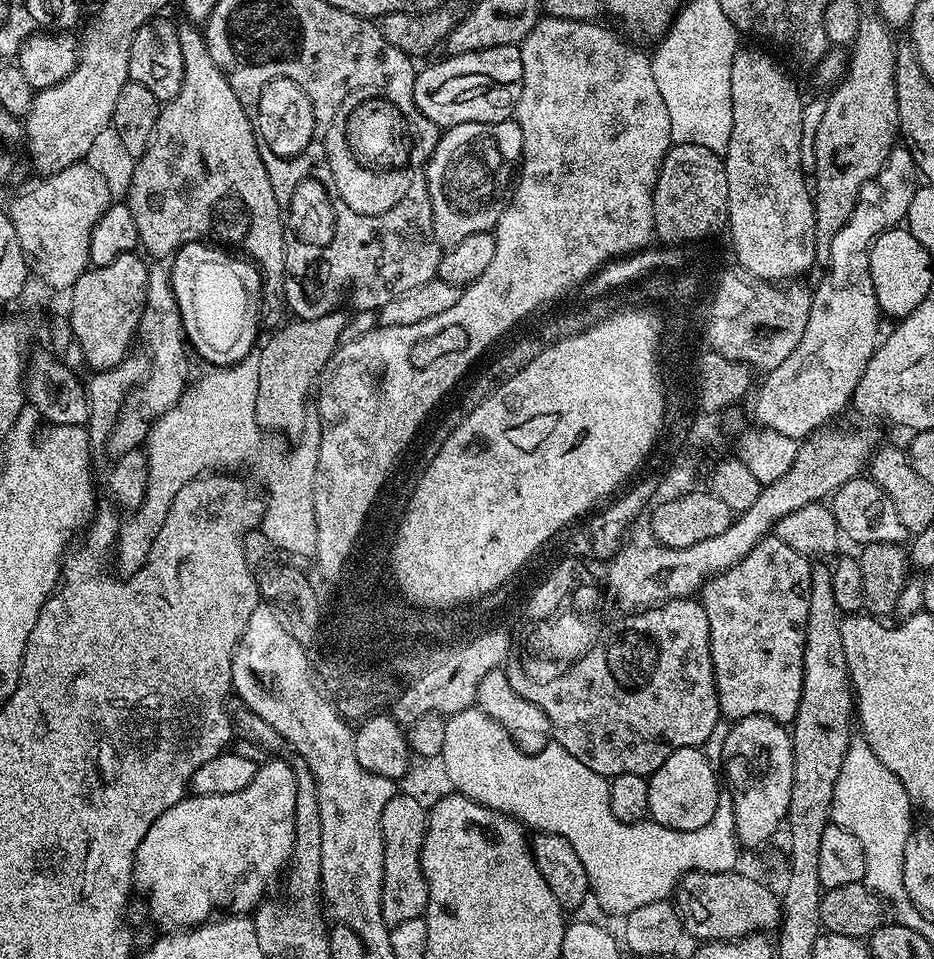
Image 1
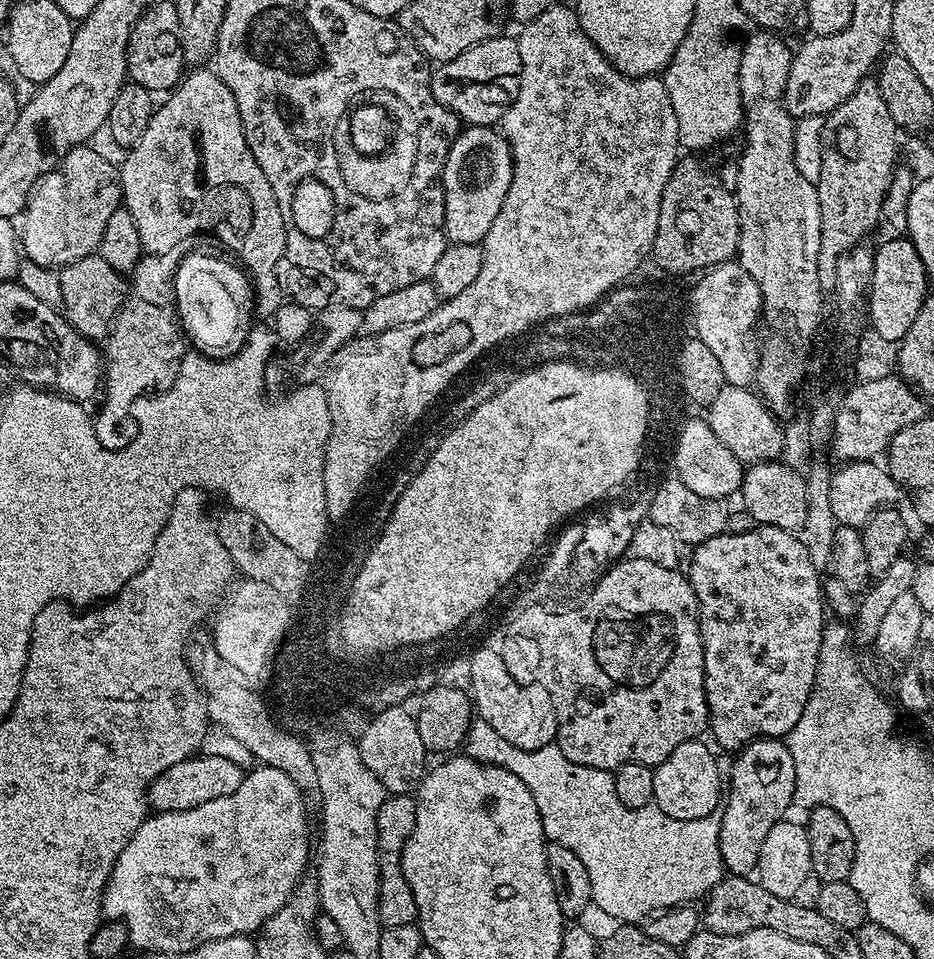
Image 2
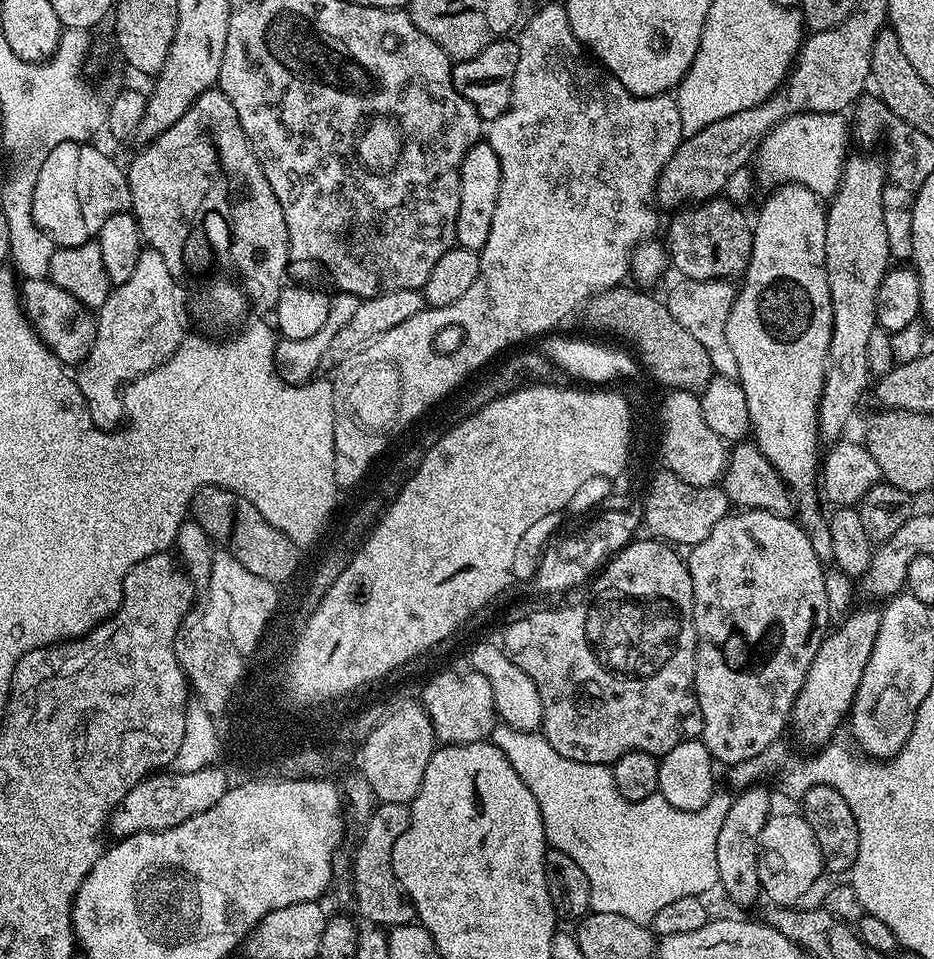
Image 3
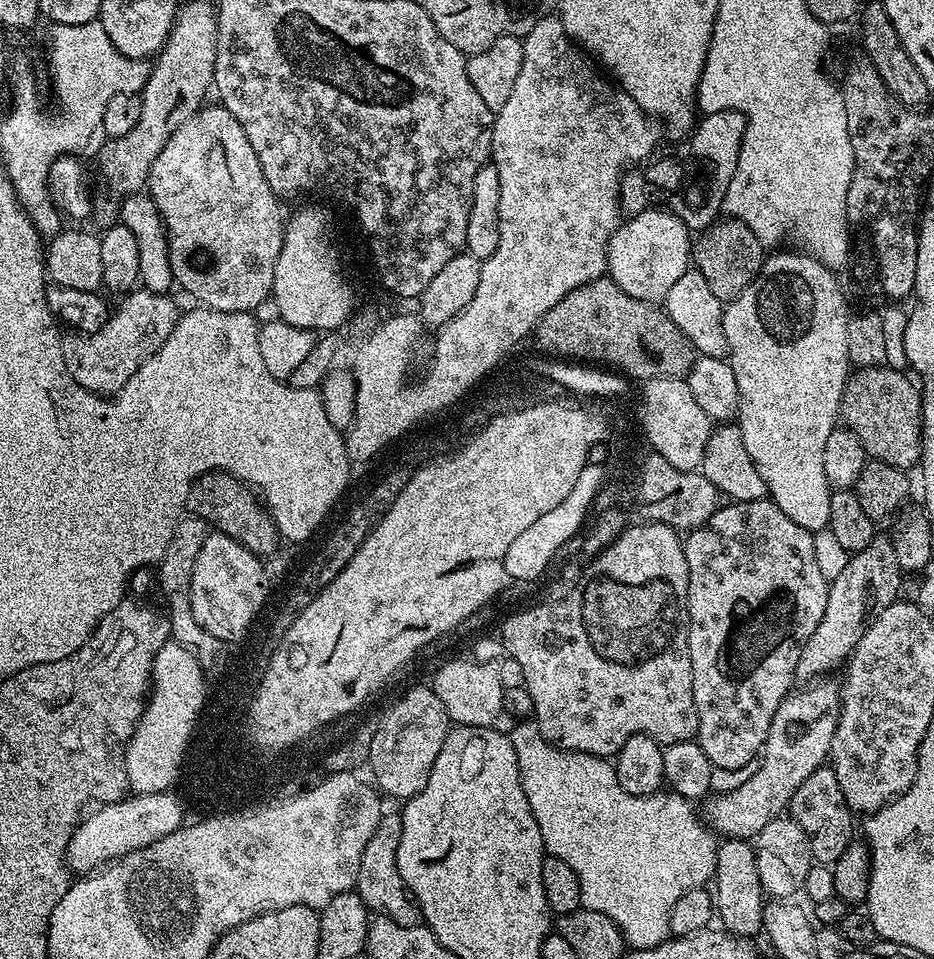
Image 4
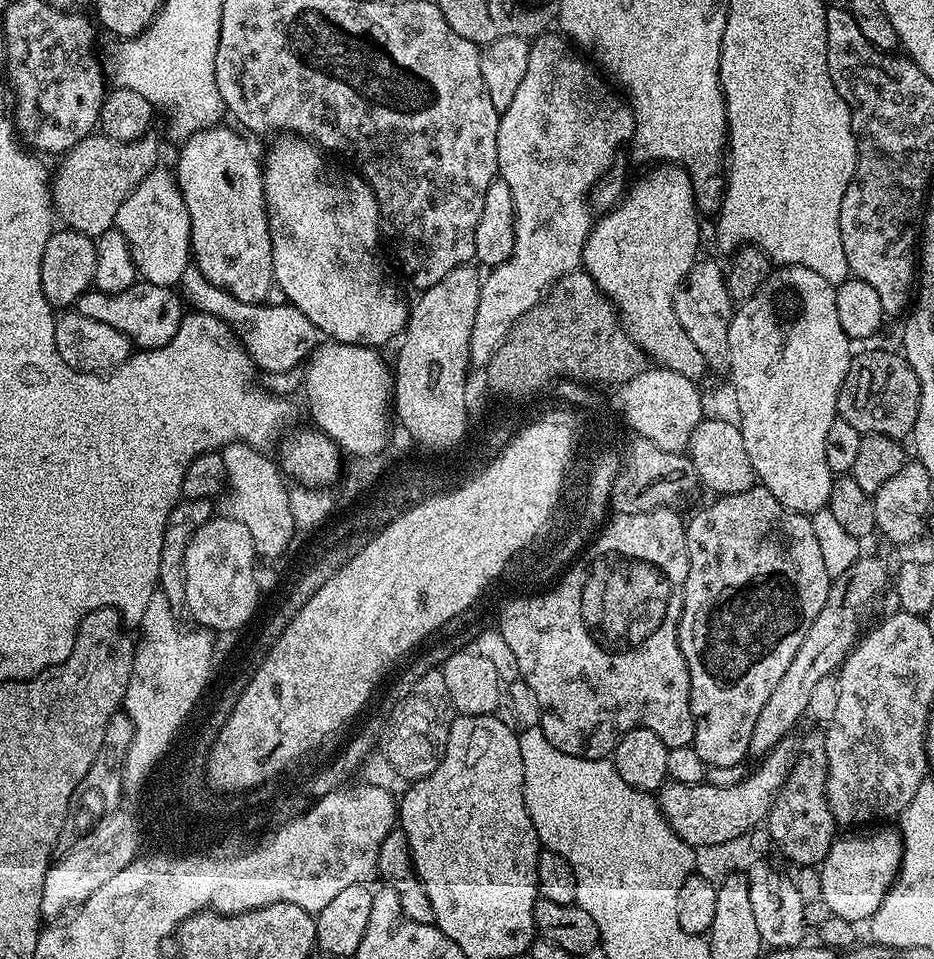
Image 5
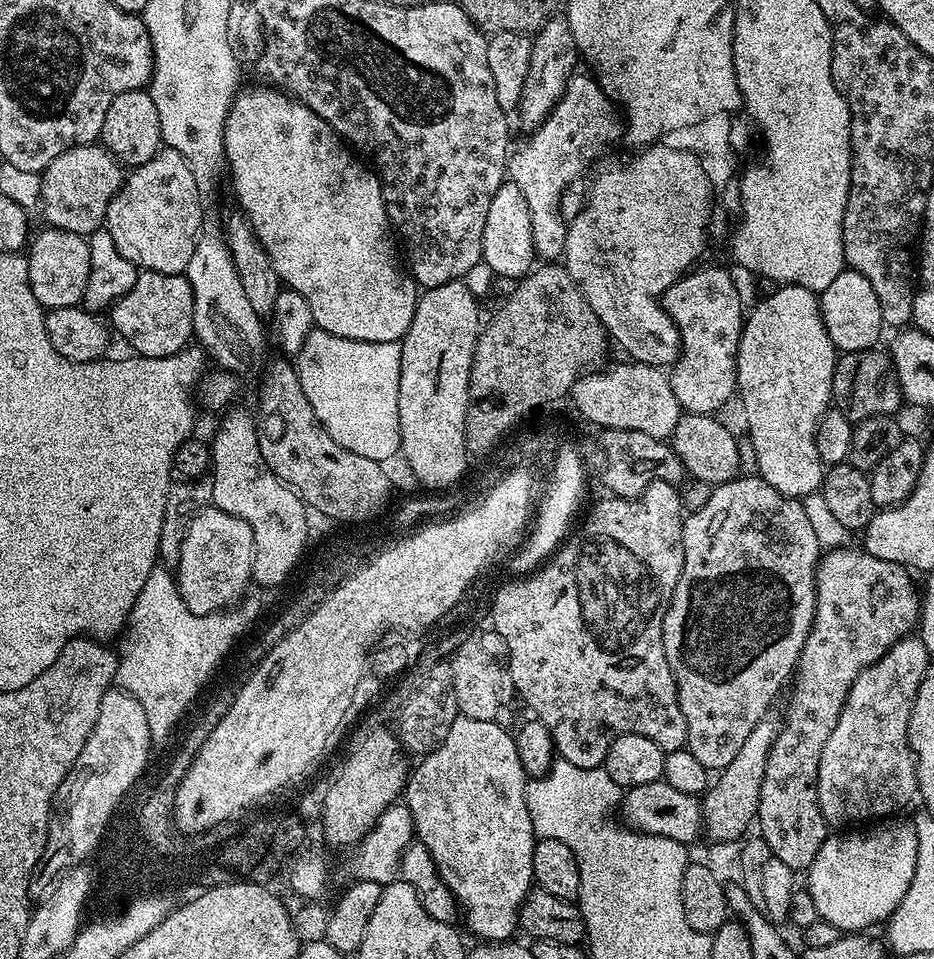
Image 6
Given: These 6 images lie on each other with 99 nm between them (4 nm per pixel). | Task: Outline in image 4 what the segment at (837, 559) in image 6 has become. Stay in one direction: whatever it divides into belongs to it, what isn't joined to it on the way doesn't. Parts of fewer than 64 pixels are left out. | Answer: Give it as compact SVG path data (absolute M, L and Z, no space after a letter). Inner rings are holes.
M831 766L818 767L794 791L790 803L790 816L805 832L811 859L818 865L835 865L838 858L842 858L844 851L854 843L852 836L852 819L854 813L844 801L842 789L835 777L835 770Z

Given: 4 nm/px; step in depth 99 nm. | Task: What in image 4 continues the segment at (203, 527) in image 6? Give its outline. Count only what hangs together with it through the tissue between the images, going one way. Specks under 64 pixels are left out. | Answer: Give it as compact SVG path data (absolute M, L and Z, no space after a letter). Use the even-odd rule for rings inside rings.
M213 531L206 538L202 550L198 550L198 562L194 562L190 602L198 626L205 624L218 636L239 636L256 611L257 604L265 598L266 584L267 573L261 557L234 542L234 538Z

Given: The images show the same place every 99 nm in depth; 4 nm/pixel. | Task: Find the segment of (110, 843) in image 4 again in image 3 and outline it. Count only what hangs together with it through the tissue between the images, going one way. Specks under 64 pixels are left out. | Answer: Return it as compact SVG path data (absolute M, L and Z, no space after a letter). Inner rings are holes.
M202 766L193 772L168 771L172 770L160 770L138 781L128 791L126 798L122 798L122 802L110 813L110 832L113 832L113 837L123 838L139 832L157 832L166 830L170 826L178 826L182 822L194 818L194 814L202 814L202 810L210 810L210 806L214 806L214 802L218 802L218 798L222 798L222 794L226 794L230 787L229 773L220 766Z

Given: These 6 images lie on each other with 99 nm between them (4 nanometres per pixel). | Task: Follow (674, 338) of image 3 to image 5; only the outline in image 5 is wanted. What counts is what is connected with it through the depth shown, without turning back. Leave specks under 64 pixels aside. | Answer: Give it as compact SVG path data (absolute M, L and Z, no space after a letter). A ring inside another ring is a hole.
M577 270L566 274L548 291L545 304L538 307L512 334L507 347L493 360L491 377L493 387L501 392L528 392L544 384L549 377L577 380L589 386L615 386L630 382L646 367L644 351L630 338L624 321L616 307L604 296L604 292L590 278L590 274Z

